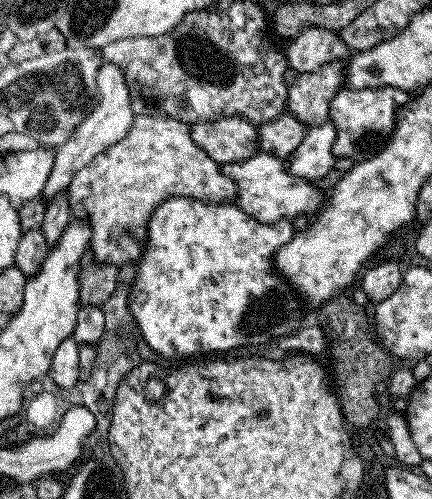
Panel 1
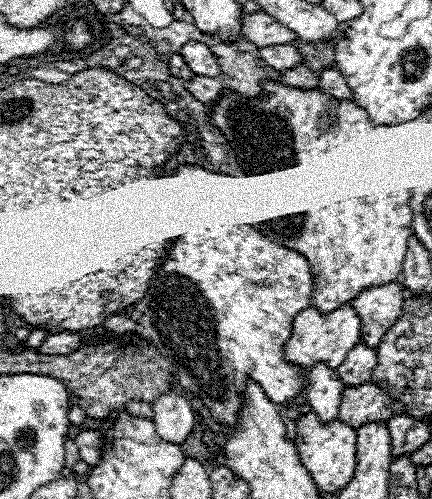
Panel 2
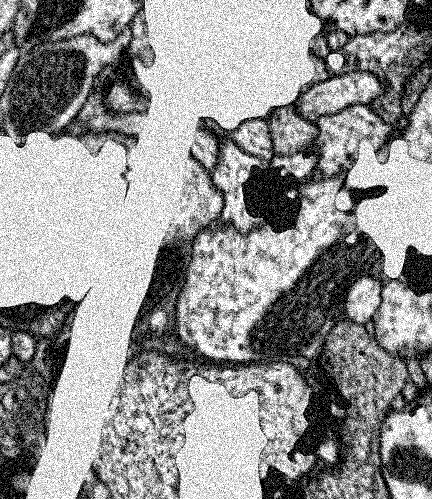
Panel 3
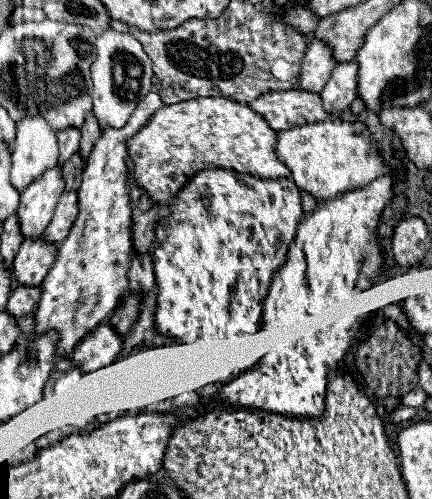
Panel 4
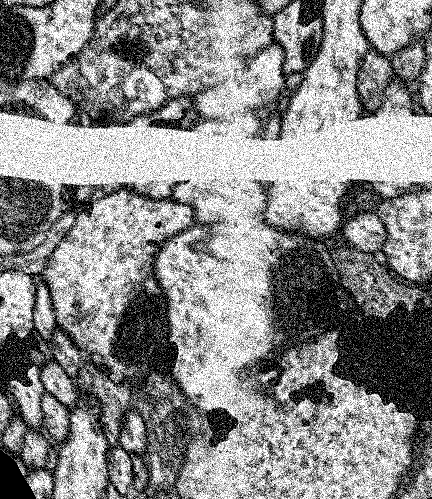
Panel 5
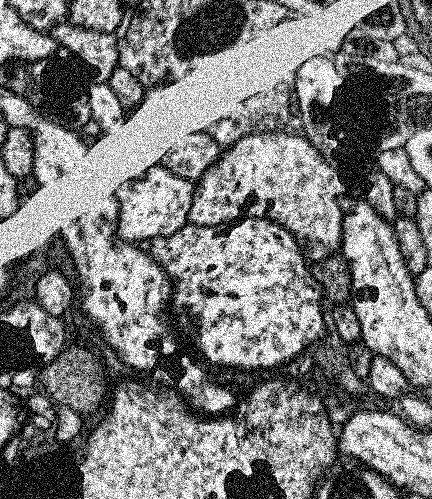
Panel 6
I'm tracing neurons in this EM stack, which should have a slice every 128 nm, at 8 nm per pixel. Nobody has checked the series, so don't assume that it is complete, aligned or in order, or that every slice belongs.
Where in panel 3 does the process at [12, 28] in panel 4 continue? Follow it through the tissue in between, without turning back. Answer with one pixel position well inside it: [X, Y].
[46, 87]

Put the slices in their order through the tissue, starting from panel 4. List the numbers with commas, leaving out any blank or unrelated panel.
4, 6, 1, 5, 2, 3

